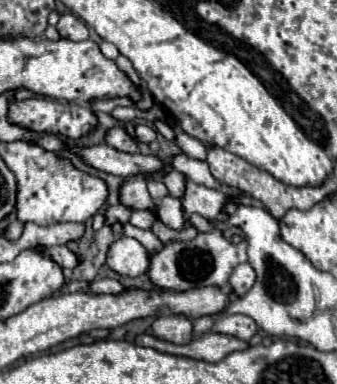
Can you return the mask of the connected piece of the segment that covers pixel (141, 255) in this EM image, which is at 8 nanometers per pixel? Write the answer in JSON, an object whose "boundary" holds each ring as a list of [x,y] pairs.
{"boundary":[[[116,238],[106,252],[106,264],[122,276],[140,276],[148,270],[148,250],[134,238]]]}

